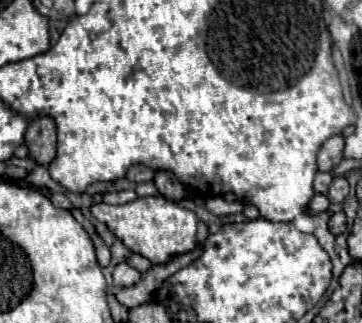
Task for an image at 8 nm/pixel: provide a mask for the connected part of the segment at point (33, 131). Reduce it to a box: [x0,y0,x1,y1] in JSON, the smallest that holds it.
[24,116,56,166]

